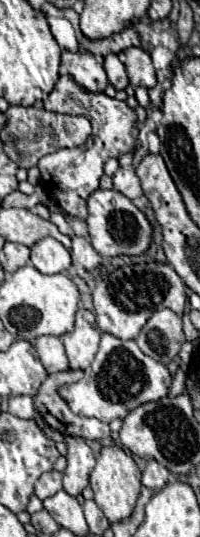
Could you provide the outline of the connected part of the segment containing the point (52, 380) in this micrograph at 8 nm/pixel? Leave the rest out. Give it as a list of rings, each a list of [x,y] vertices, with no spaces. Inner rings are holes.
[[[63,371],[53,373],[47,377],[47,381],[39,387],[39,393],[35,395],[35,405],[45,419],[45,423],[71,437],[81,439],[105,439],[109,437],[109,425],[97,421],[95,417],[79,417],[69,407],[67,401],[59,395],[59,387],[67,385],[69,381],[79,381],[83,377],[83,371]]]

